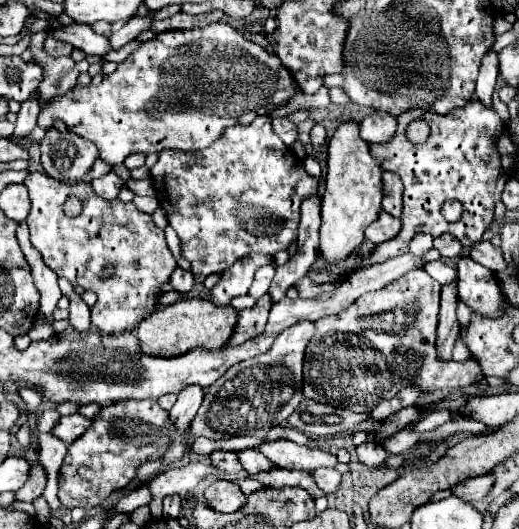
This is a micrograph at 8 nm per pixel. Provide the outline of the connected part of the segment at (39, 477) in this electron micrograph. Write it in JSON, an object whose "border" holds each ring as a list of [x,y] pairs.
{"border":[[[32,465],[32,477],[28,477],[26,485],[16,491],[16,501],[28,501],[32,503],[34,499],[38,499],[42,495],[46,487],[46,471],[42,465]]]}

